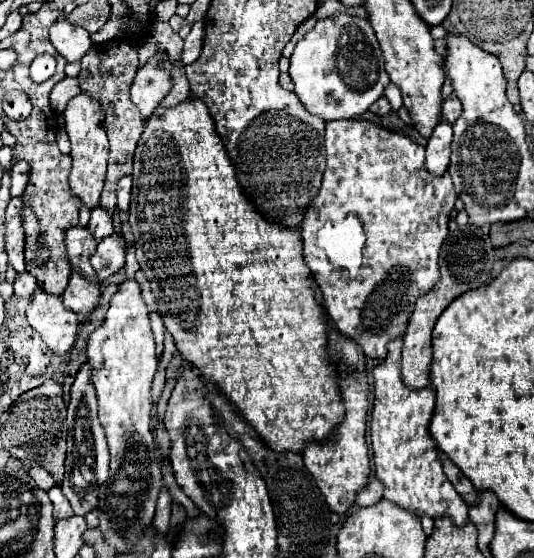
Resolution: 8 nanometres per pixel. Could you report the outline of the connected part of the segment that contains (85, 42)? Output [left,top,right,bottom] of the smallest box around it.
[50,19,92,63]

